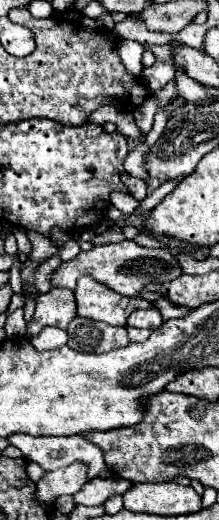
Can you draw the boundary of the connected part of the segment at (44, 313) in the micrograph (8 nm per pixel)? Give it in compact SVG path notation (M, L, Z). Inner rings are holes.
M52 288L46 294L36 298L36 310L32 320L28 322L28 338L34 338L46 326L56 326L66 330L72 318L76 316L74 294L64 288Z

